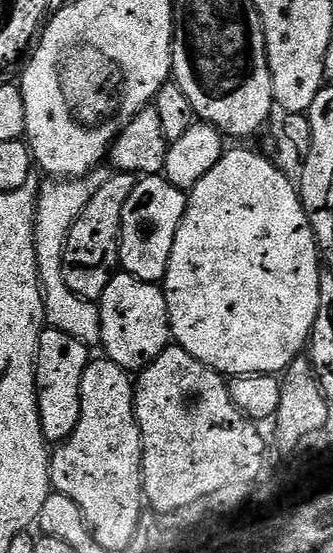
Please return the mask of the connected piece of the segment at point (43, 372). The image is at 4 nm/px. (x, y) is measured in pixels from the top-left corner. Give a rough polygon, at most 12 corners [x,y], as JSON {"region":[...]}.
{"region":[[45,328],[35,351],[43,436],[70,438],[81,420],[89,348]]}

